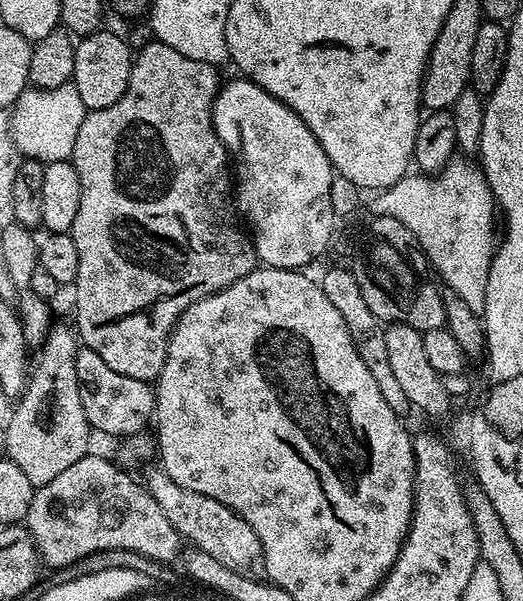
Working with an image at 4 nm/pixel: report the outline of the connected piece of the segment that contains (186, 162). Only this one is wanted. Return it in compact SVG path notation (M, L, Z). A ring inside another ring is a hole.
M152 39L143 49L134 53L131 62L131 77L129 86L125 86L125 94L113 102L113 106L105 106L101 110L90 110L86 113L81 128L77 133L76 145L73 146L70 161L75 165L77 178L81 182L81 206L77 210L77 218L73 218L70 233L77 246L77 278L73 285L75 291L75 320L74 327L82 343L109 370L117 370L117 374L125 374L125 378L137 378L148 382L158 381L167 357L167 339L175 328L180 314L193 302L206 296L217 294L233 282L245 278L257 266L255 245L248 233L239 229L236 209L233 207L233 172L227 169L229 153L221 138L215 133L211 111L215 105L215 95L221 87L221 79L216 65L206 64L193 58L185 58L185 54L177 54L160 40Z

